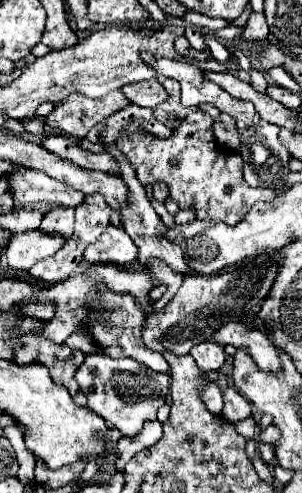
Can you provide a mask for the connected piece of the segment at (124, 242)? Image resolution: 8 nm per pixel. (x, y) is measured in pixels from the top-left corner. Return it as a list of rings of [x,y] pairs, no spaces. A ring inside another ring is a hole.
[[[109,226],[97,242],[93,242],[83,256],[87,262],[111,262],[111,264],[131,264],[137,260],[137,246],[127,236],[123,228]]]

